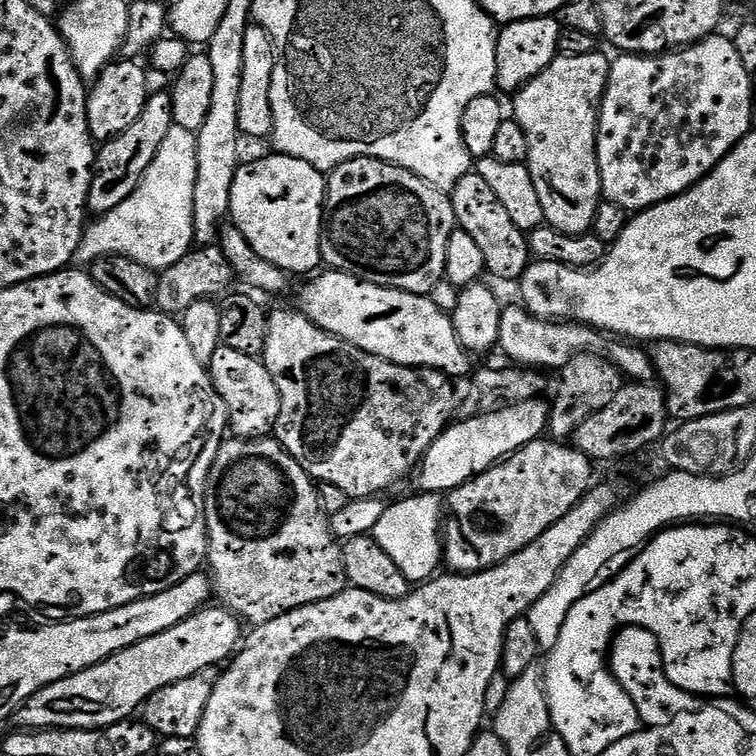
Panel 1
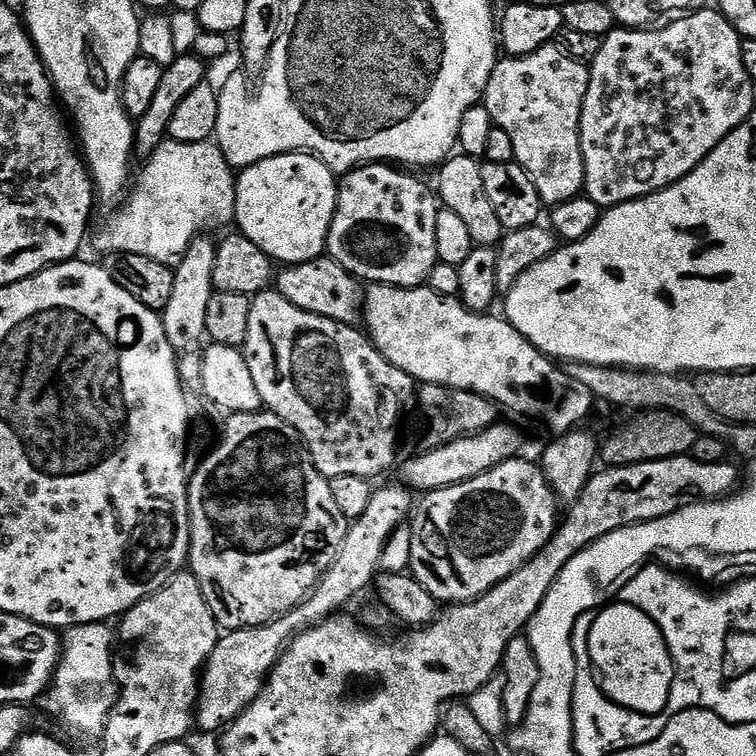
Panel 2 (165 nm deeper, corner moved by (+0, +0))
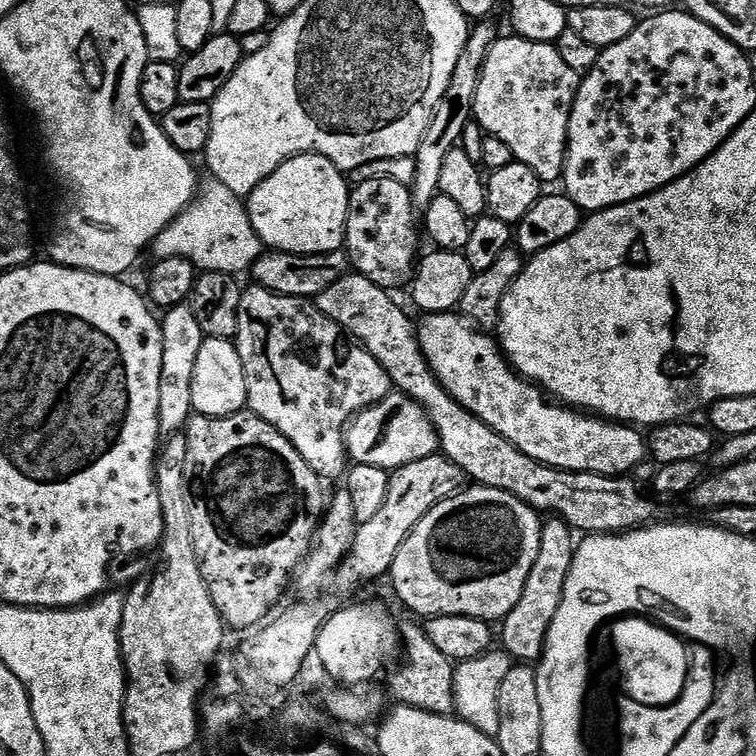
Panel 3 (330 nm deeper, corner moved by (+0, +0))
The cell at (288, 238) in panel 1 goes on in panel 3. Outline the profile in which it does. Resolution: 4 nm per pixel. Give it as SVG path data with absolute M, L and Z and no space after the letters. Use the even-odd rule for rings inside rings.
M303 152L301 156L292 156L274 174L270 174L246 198L246 207L250 214L250 222L258 234L261 245L277 252L290 254L326 254L339 252L345 247L344 235L348 225L348 197L350 184L347 184L345 173L334 166L317 152Z

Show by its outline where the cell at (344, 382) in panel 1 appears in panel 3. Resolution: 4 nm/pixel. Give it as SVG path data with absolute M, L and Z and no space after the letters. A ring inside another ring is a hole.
M259 286L245 287L238 306L238 330L234 343L242 358L248 391L247 407L270 422L302 454L302 458L325 481L343 477L350 464L344 434L352 417L377 404L393 391L392 379L369 352L357 346L344 329L317 310L311 299L283 296Z

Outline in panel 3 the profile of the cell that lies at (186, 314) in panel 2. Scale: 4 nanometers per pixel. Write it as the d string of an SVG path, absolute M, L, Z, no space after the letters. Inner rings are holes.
M188 304L169 308L163 313L160 325L162 334L162 378L158 386L158 418L160 431L164 434L179 432L185 426L192 410L192 383L194 382L194 362L198 362L198 350L202 350L206 339L198 318L194 318Z

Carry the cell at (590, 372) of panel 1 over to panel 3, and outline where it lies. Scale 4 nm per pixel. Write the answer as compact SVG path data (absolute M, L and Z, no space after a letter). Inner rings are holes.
M552 518L540 529L540 549L538 558L534 558L534 566L530 566L530 578L526 578L526 586L522 590L522 598L518 598L518 606L510 610L510 614L502 621L504 627L503 651L516 662L536 662L544 653L546 634L550 630L550 622L558 612L558 606L564 593L564 583L572 565L574 555L573 529L563 520Z

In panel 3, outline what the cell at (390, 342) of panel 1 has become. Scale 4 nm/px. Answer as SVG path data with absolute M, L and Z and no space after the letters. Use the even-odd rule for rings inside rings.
M455 311L429 312L418 324L418 337L422 354L428 359L432 373L438 382L470 414L474 414L486 426L490 426L506 442L518 446L522 454L534 458L551 468L561 468L567 472L593 472L603 476L627 476L635 473L635 468L649 455L648 441L639 427L621 424L615 420L605 420L584 410L577 410L559 402L553 402L537 385L525 380L503 354L495 339L487 331L473 326L463 315Z

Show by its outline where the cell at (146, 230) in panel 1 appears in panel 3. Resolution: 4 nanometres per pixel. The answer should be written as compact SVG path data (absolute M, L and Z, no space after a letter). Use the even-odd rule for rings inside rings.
M214 178L199 185L195 200L150 245L156 260L186 258L200 272L225 272L231 276L247 273L261 251L262 245L250 222L245 201Z

